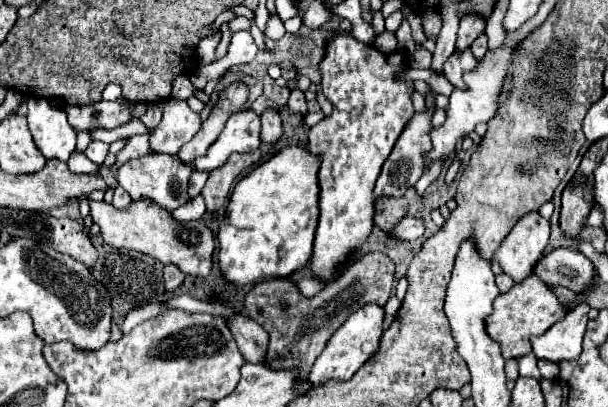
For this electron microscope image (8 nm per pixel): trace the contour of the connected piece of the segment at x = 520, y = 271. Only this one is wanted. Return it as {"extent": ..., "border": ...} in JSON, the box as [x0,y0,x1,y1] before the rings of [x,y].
{"extent":[495,212,549,284],"border":[[[529,212],[503,240],[495,252],[495,260],[501,264],[503,272],[519,284],[533,274],[533,268],[543,256],[547,242],[549,222],[539,212]]]}

